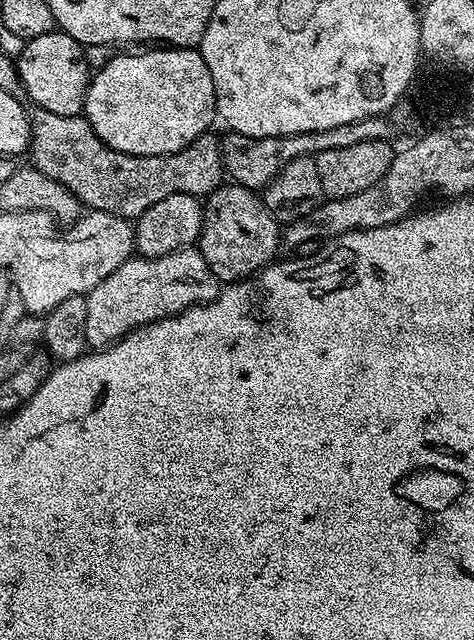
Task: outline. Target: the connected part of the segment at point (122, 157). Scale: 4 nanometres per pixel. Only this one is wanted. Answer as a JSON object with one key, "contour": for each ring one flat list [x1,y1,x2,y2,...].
{"contour":[[38,106,29,112,31,121,30,163,41,174,61,182,79,199,80,205,96,212,108,212,131,222,149,206,169,198,169,194,189,194,205,198,225,180,220,137,204,134,173,154,138,156,113,150,97,138,87,117,80,114,53,114]]}

